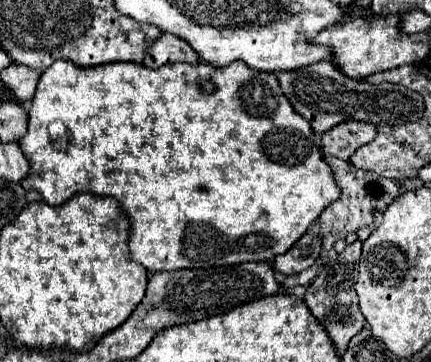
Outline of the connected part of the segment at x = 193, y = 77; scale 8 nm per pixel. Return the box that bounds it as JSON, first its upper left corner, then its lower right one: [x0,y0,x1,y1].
[19,62,341,272]

